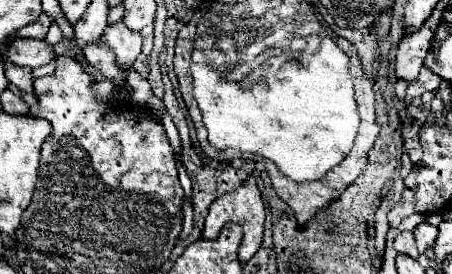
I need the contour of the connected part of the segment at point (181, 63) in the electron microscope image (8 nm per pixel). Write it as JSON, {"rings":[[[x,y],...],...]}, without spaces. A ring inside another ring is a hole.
{"rings":[[[185,25],[181,31],[179,31],[179,37],[177,37],[177,45],[175,45],[175,59],[173,59],[173,65],[175,65],[175,73],[177,73],[177,79],[179,79],[179,91],[183,95],[183,101],[187,105],[187,111],[195,123],[195,129],[197,129],[197,139],[205,151],[205,155],[209,155],[211,159],[217,159],[217,161],[223,161],[223,153],[221,151],[215,151],[215,147],[209,145],[207,141],[207,131],[205,131],[205,125],[203,125],[203,119],[201,119],[201,111],[197,107],[197,101],[193,99],[193,93],[191,93],[191,81],[193,77],[189,75],[189,65],[191,65],[191,51],[193,51],[193,33],[191,29]]]}

